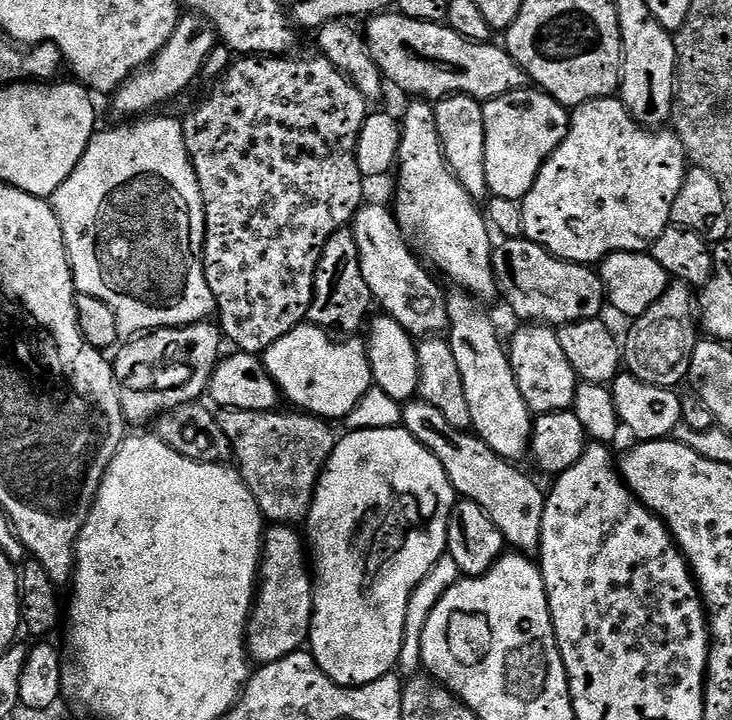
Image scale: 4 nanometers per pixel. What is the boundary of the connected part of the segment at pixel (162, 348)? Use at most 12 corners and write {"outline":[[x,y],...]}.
{"outline":[[212,322],[158,328],[114,356],[125,421],[197,403],[221,359]]}

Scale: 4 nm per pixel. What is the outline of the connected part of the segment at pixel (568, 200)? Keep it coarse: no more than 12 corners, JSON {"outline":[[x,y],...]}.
{"outline":[[619,98],[571,113],[524,236],[599,265],[672,224],[686,157]]}

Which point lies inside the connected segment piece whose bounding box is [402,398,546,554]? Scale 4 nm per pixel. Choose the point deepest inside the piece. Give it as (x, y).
(478, 474)

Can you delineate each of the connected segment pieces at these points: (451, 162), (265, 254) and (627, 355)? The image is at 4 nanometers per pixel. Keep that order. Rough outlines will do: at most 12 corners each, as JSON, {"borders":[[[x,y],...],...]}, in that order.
{"borders":[[[446,96],[438,138],[466,194],[489,199],[484,104]],[[248,54],[188,117],[223,335],[305,323],[364,97]],[[672,280],[622,340],[627,371],[679,389],[698,339],[693,289]]]}

